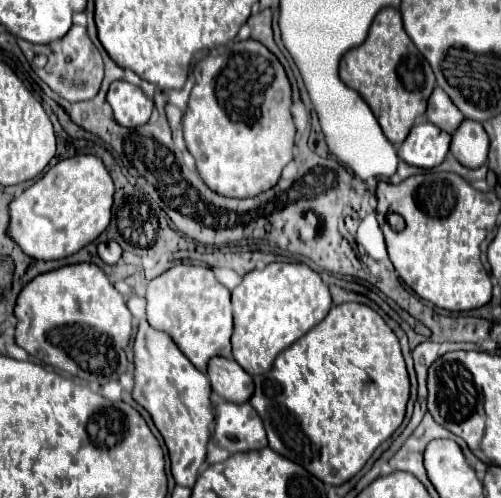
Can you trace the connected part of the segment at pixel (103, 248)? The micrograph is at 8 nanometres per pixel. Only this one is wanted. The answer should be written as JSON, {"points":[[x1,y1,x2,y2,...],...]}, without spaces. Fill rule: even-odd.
{"points":[[108,241,108,243,98,245,98,255,100,255,100,259,104,263,116,265,120,261,120,257,122,257,122,249,120,249,120,245,116,241]]}

